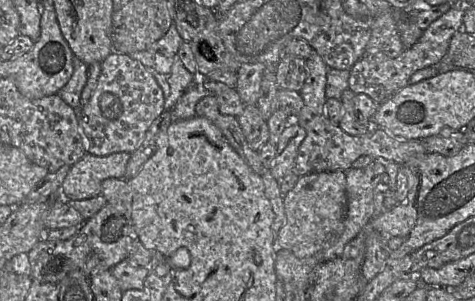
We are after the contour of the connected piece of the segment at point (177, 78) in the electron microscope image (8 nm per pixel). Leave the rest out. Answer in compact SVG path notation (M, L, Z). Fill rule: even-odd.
M173 24L168 32L147 50L129 55L141 63L155 78L164 95L164 107L171 110L183 93L198 80L198 75L189 72L178 56L183 42Z

